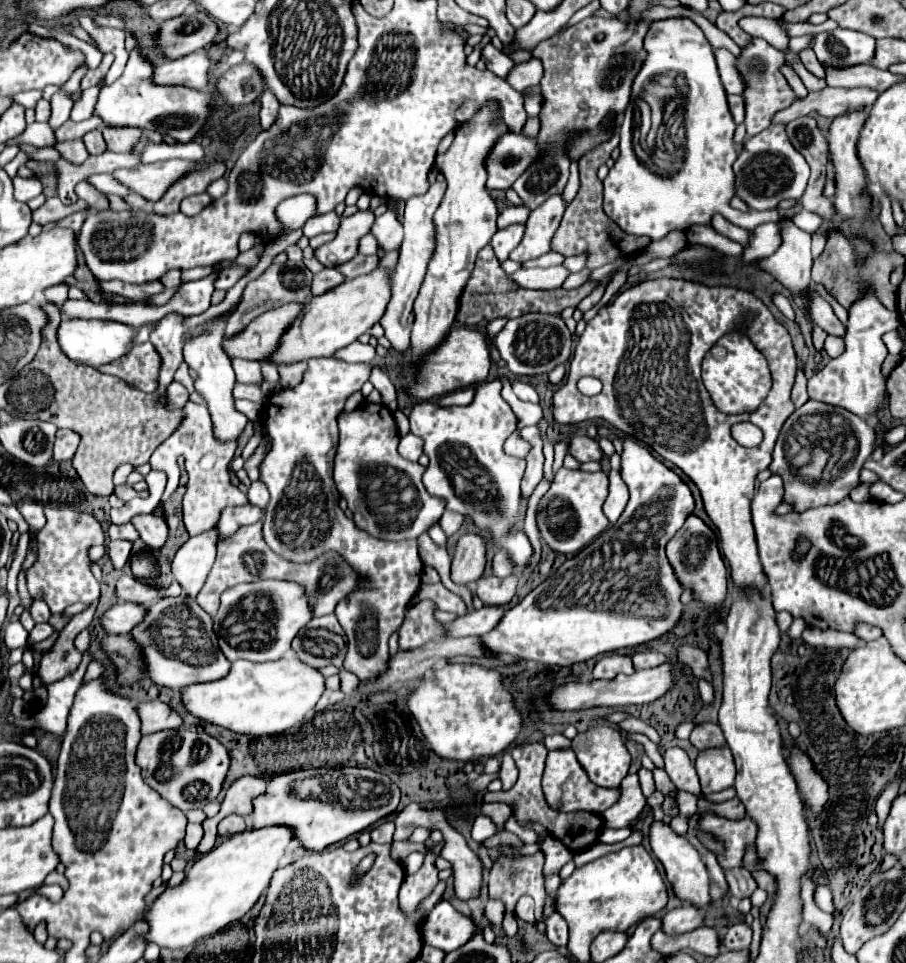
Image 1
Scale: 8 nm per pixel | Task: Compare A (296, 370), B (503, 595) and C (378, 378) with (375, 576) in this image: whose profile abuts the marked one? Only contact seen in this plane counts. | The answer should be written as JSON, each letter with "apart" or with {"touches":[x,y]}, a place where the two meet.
{"A":{"touches":[301,379]},"B":"apart","C":{"touches":[370,371]}}

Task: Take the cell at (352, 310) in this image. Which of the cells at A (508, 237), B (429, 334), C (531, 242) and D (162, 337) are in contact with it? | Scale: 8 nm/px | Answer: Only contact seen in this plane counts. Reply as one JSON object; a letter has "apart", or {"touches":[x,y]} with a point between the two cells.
{"A":"apart","B":"apart","C":"apart","D":"apart"}

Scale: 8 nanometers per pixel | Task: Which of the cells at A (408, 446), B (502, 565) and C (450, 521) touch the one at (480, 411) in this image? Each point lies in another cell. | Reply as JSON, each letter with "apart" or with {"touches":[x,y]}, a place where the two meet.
{"A":{"touches":[420,437]},"B":{"touches":[508,557]},"C":{"touches":[456,512]}}

